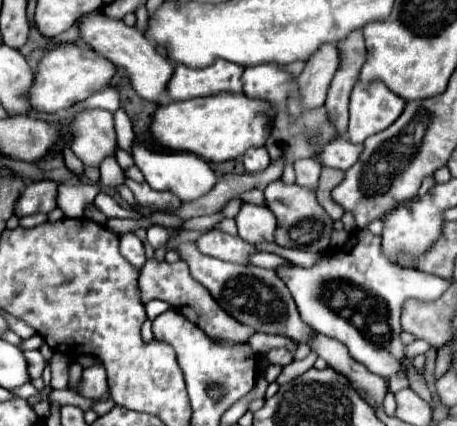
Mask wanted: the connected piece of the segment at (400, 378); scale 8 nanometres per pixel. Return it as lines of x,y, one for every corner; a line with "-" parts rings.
398,373
393,375
389,380
389,391
391,393
396,393
397,391
409,387
409,380
406,373

